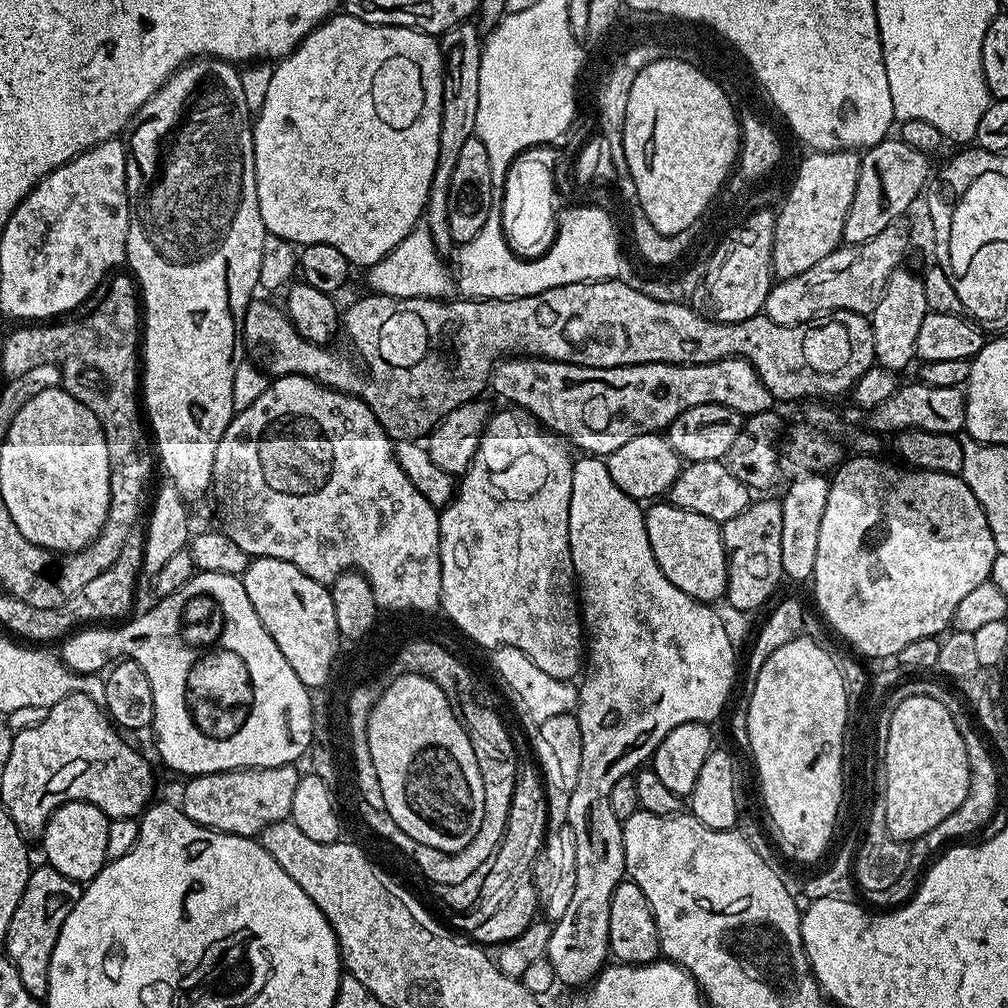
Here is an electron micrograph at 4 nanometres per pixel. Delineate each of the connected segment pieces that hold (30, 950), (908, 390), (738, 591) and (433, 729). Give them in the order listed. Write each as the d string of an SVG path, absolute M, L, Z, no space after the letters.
M41 866L33 867L29 871L22 902L18 902L14 918L10 918L6 955L9 962L18 970L18 978L22 978L26 994L30 994L35 1000L47 1001L52 951L62 930L62 924L66 922L66 918L70 918L70 910L74 910L81 891L81 885L77 881L58 874L58 870L53 868Z
M919 382L901 383L896 392L882 406L871 409L867 427L879 434L899 434L909 428L926 430L934 434L950 434L956 436L963 429L966 418L966 402L964 388L954 386L926 386Z
M756 498L742 514L730 518L722 526L724 549L728 551L728 591L726 601L740 612L752 612L767 605L773 599L780 580L785 579L782 570L782 506L780 500Z
M407 672L404 676L396 679L389 679L388 688L385 693L378 698L378 702L373 706L369 716L368 724L370 757L373 758L374 767L378 772L378 780L381 782L381 794L385 800L384 810L388 816L402 829L414 842L422 842L422 846L434 846L434 850L443 852L461 852L466 846L470 846L474 834L482 826L482 810L484 809L484 799L482 798L482 774L478 770L478 758L474 758L474 746L470 742L468 732L456 716L456 711L450 706L444 691L439 688L429 676L419 676L413 672Z

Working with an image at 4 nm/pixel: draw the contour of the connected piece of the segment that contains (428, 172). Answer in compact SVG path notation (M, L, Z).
M333 14L329 16L324 23L317 26L289 56L284 57L283 60L279 61L279 63L273 67L270 86L266 89L266 102L262 102L262 110L255 113L254 116L252 126L252 137L254 138L254 170L256 171L256 185L258 186L258 210L262 210L262 222L264 223L265 233L277 236L283 240L288 240L293 246L303 246L305 244L329 244L330 246L335 246L336 249L342 250L342 254L346 254L349 265L352 266L356 266L356 264L371 266L382 260L384 256L390 254L390 252L410 234L412 228L415 228L421 223L422 217L425 215L427 198L430 194L431 179L434 178L435 163L438 162L439 126L442 122L444 73L445 53L441 49L441 41L437 39L437 37L428 35L427 32L420 32L416 28L395 28L389 24L362 22L358 18L347 14Z

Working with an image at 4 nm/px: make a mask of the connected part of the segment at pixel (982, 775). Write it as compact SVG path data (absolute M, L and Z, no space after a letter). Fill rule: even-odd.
M954 692L951 696L944 696L942 706L946 706L946 710L950 710L950 714L954 718L954 726L958 726L958 734L962 734L962 742L966 746L968 765L970 766L970 790L966 794L966 799L962 802L962 806L958 806L958 810L954 810L954 814L950 814L950 818L945 818L944 821L938 822L938 826L934 826L934 830L930 830L916 840L911 841L909 864L912 868L923 869L929 863L928 856L933 855L932 857L935 857L941 849L951 845L953 842L975 837L980 829L986 826L986 822L990 822L994 810L1002 800L1002 796L1000 796L1000 776L996 773L995 762L992 761L993 753L990 748L990 753L988 753L988 748L984 745L983 740L985 737L978 731L965 701Z

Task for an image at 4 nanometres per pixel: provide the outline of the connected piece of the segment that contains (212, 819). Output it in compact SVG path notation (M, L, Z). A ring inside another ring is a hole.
M291 764L273 768L235 768L229 772L215 772L194 776L187 781L178 799L186 818L198 826L213 828L235 836L259 837L261 830L279 820L291 817L294 790L298 790L302 772Z

